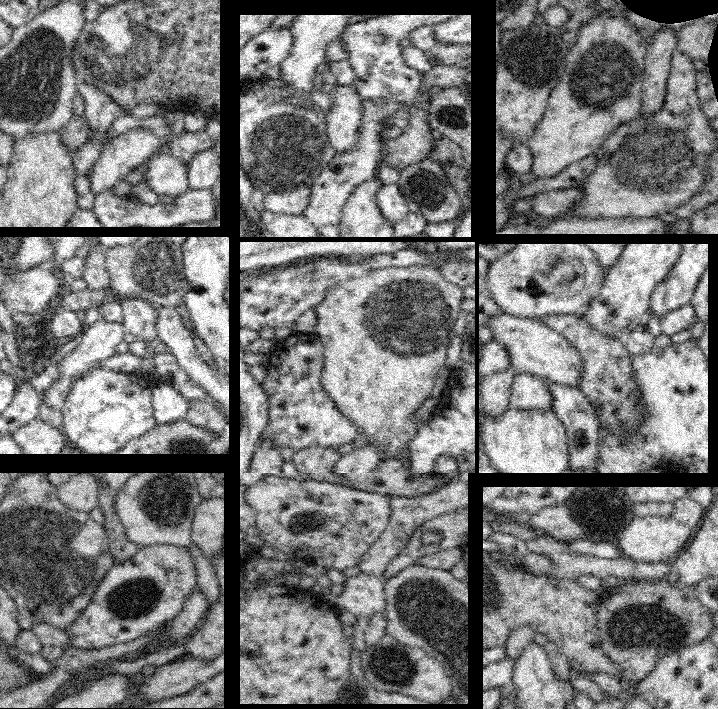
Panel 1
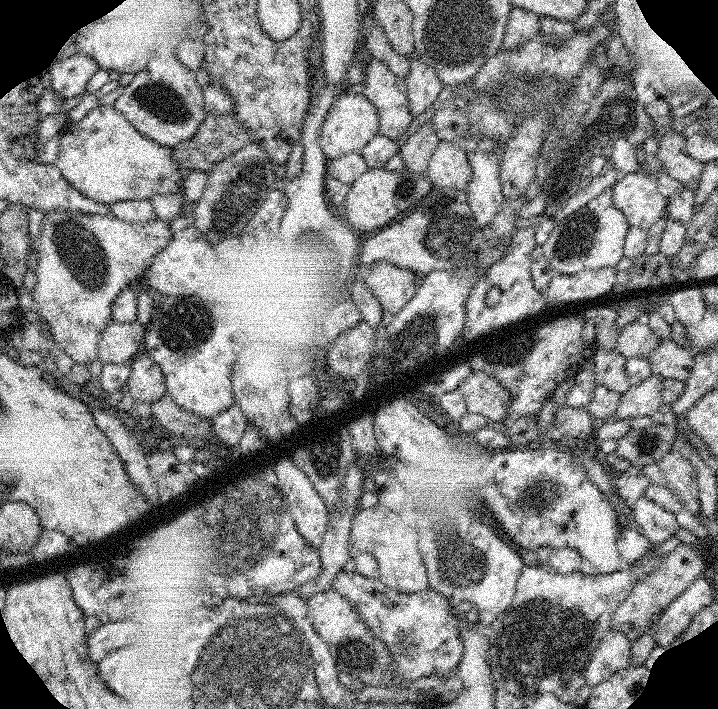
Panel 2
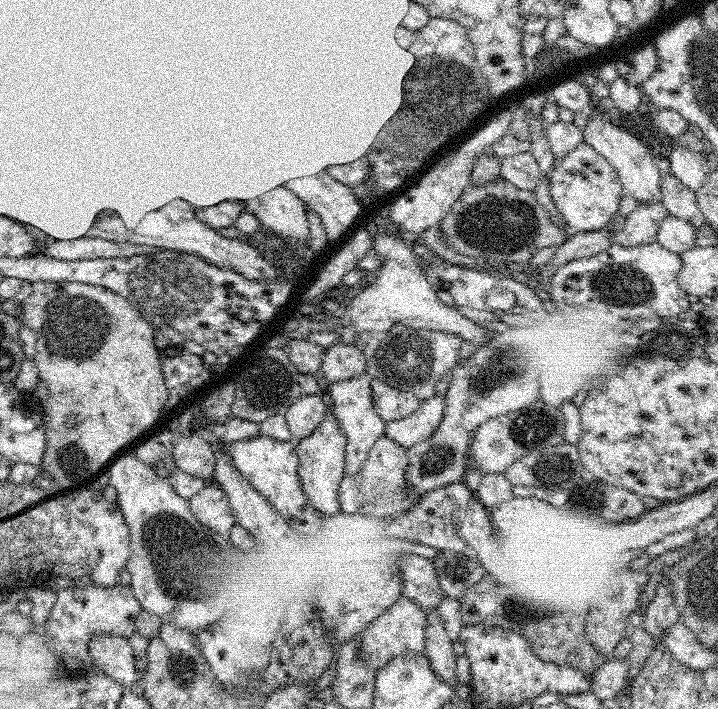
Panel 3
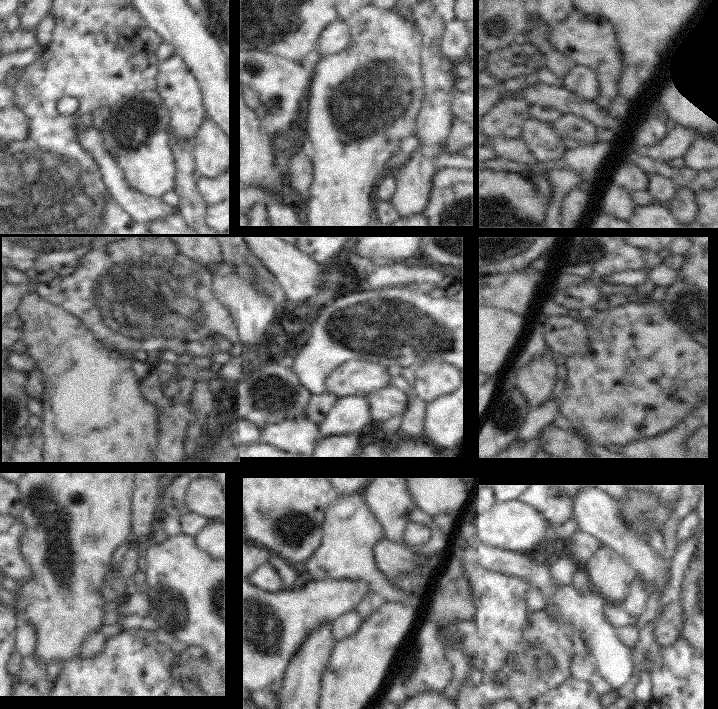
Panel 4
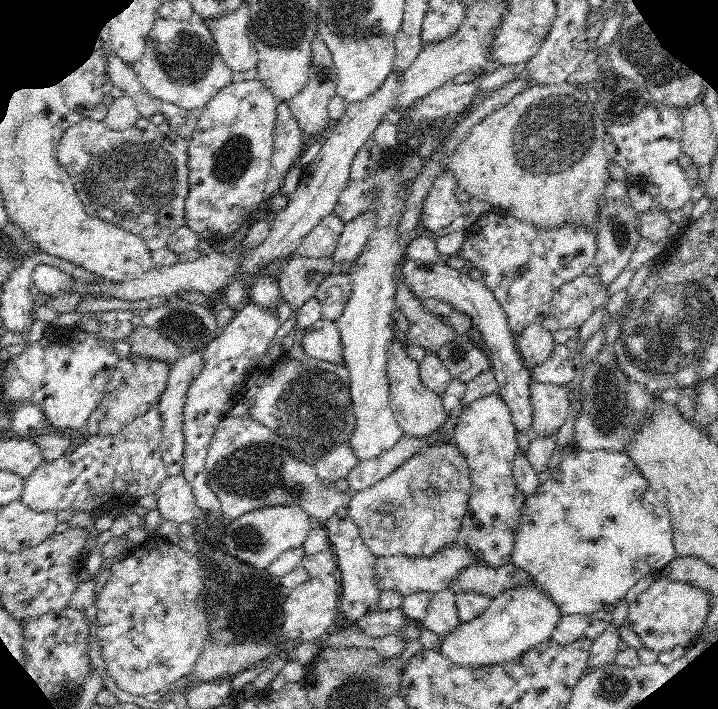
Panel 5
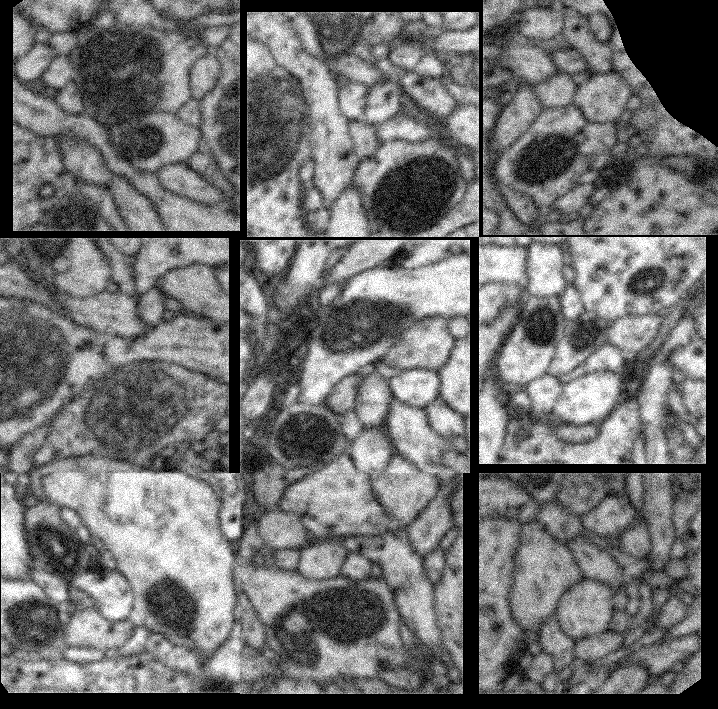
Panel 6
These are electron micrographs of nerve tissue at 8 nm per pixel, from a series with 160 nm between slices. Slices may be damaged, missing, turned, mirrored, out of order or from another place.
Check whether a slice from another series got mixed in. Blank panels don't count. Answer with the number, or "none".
none

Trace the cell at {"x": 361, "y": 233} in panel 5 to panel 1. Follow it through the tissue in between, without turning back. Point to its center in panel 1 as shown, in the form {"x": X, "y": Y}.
{"x": 255, "y": 252}

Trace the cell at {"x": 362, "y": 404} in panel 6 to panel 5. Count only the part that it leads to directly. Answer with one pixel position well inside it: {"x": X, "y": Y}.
{"x": 322, "y": 341}

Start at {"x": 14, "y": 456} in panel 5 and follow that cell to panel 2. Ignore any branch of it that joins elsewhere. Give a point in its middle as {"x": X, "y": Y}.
{"x": 586, "y": 286}

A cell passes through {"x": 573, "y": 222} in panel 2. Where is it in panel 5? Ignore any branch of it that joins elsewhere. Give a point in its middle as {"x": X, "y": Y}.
{"x": 104, "y": 472}

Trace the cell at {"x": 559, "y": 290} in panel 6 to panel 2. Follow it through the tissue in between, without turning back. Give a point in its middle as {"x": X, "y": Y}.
{"x": 447, "y": 167}

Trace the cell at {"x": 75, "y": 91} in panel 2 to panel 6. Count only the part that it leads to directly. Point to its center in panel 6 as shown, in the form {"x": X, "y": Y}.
{"x": 553, "y": 641}

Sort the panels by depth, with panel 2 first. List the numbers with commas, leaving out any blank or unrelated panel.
2, 4, 6, 3, 1, 5

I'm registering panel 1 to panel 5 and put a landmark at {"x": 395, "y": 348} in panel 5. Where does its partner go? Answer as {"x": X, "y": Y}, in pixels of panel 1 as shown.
{"x": 383, "y": 150}

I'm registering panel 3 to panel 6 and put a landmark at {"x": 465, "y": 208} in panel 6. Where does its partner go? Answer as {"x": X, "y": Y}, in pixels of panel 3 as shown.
{"x": 521, "y": 272}

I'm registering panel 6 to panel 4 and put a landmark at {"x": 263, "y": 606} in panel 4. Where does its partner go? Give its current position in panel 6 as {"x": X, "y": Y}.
{"x": 359, "y": 602}

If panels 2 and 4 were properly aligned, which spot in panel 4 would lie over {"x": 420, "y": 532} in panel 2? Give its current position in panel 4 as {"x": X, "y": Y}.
{"x": 261, "y": 169}

